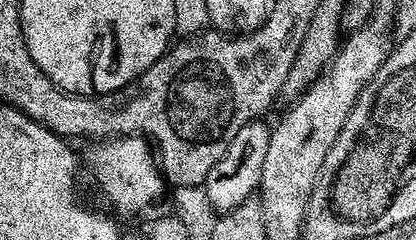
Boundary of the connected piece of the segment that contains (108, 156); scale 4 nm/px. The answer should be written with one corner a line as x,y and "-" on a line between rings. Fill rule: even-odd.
145,136
113,137
93,142
91,146
92,152
88,155
88,163
100,182
101,193
112,202
113,212
121,211
124,215
136,215
143,207
148,207
163,197
166,178
154,154
153,144

